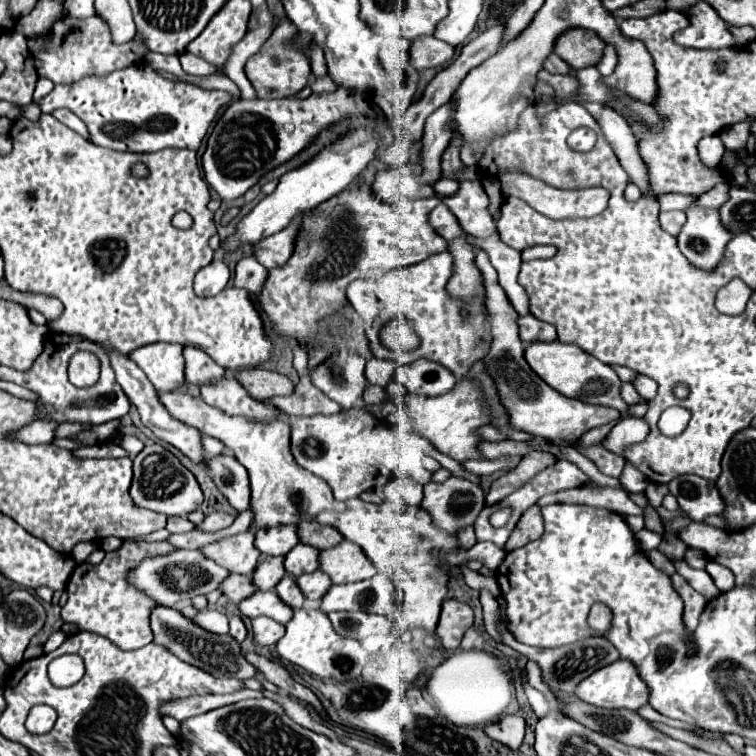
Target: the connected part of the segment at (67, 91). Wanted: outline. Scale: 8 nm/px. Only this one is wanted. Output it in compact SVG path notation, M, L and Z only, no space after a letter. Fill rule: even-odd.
M130 66L126 70L116 70L114 74L108 74L108 76L86 76L74 84L56 84L54 90L42 98L42 102L38 100L34 104L38 104L42 112L52 112L56 108L72 110L78 118L82 118L82 122L88 128L90 142L94 142L96 146L120 150L120 152L126 152L126 150L128 152L156 152L162 148L198 150L218 110L228 106L230 102L232 102L230 92L202 90L184 82L172 82L160 76L158 72L154 72L150 66L146 66L146 70L138 66Z

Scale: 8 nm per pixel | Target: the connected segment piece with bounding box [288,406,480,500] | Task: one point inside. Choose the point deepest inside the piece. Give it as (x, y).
(340, 448)

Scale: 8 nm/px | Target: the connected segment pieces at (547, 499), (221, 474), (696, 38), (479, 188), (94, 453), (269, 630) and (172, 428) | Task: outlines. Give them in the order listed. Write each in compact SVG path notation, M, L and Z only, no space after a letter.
M606 486L600 488L574 488L574 490L562 490L554 492L548 496L542 496L538 500L538 506L546 504L586 504L595 508L603 508L612 512L622 512L622 514L634 514L634 516L644 516L644 510L630 500L628 492L624 490L612 490Z
M232 454L210 458L208 472L212 474L218 490L238 512L250 508L250 478L246 468Z
M698 2L688 10L688 18L692 22L690 28L676 34L676 42L682 46L694 46L694 48L736 48L738 44L730 36L726 22L716 14L716 10L706 4Z
M478 178L460 182L458 192L442 198L442 202L454 212L460 226L468 234L486 238L486 234L494 232L494 222L488 212L490 198L484 192L484 186Z
M106 444L106 446L90 446L90 448L76 448L72 450L76 458L122 458L126 456L126 450L118 444Z
M266 616L254 618L252 630L254 630L254 642L258 646L274 646L284 636L284 626Z
M108 350L108 352L110 352L112 368L114 368L114 372L116 372L116 380L118 380L118 384L122 386L122 390L128 394L130 402L138 408L140 418L142 418L142 424L144 424L146 428L150 428L158 440L164 440L164 442L176 446L184 456L188 456L192 462L196 462L196 464L200 464L200 466L204 468L206 462L208 462L208 456L206 456L204 446L202 446L202 432L200 432L200 430L194 430L192 426L186 426L184 422L180 422L180 420L176 420L176 418L170 416L170 412L168 412L168 410L164 408L164 404L160 402L158 392L154 390L154 386L152 386L150 380L146 378L146 374L144 374L134 362L130 362L128 356L114 354L114 350Z

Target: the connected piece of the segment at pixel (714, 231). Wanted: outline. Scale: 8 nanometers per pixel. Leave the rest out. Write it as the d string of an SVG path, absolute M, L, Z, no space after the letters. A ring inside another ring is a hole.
M666 194L660 198L662 202L662 208L674 208L674 210L686 210L688 214L688 220L686 224L682 226L680 234L676 236L678 238L678 248L680 252L690 260L690 262L696 262L698 268L714 268L718 264L718 260L722 258L724 254L724 246L726 242L732 238L732 232L726 228L726 224L722 224L722 218L720 218L720 212L718 210L706 210L706 208L692 208L694 198L690 196L682 196L682 194ZM666 198L668 198L668 206L666 206ZM672 202L672 206L670 206ZM694 240L694 242L692 242Z

